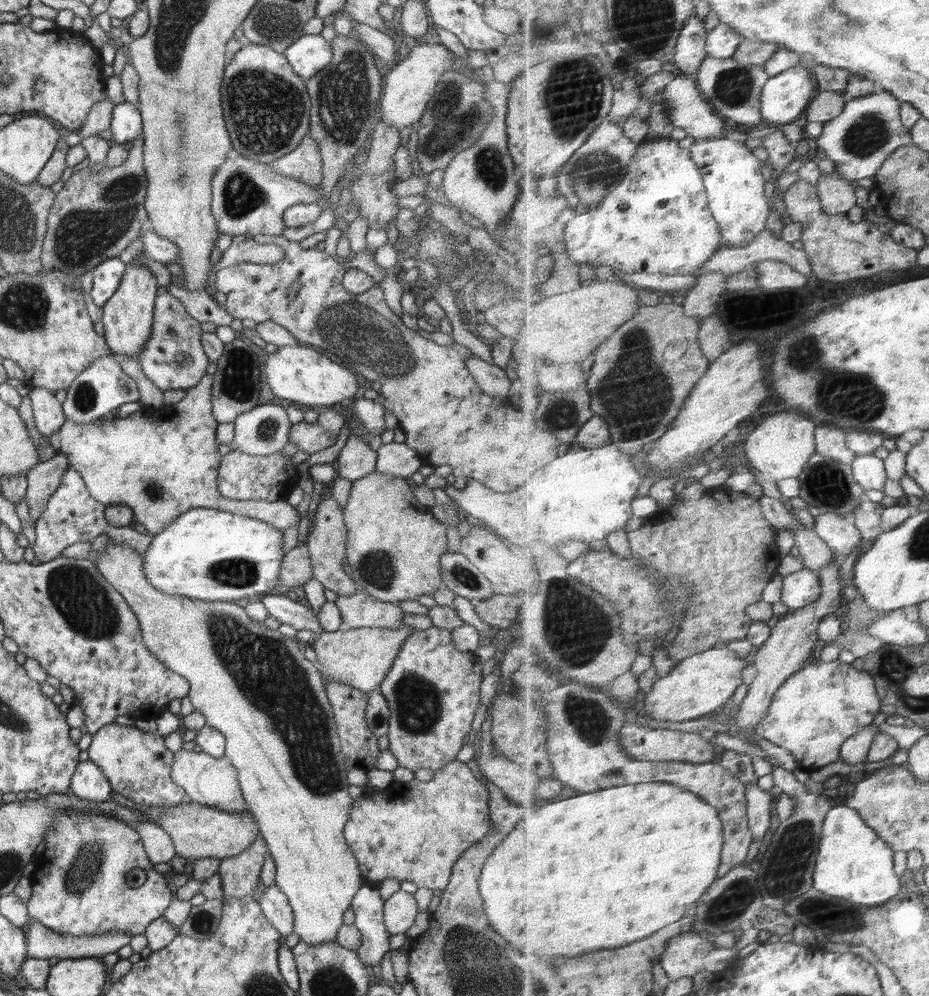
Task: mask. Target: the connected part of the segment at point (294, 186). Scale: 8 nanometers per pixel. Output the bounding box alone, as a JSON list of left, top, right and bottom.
[211,152,323,240]

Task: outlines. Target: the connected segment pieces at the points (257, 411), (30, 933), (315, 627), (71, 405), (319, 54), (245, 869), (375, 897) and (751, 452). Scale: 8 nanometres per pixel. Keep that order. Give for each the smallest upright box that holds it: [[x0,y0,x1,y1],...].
[[232,404,290,456],[25,921,130,959],[262,595,323,636],[62,355,139,424],[283,35,333,80],[218,833,268,901],[351,880,391,967],[746,412,819,482]]

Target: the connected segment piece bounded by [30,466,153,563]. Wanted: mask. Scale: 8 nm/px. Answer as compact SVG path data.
M69 466L63 480L46 503L46 509L35 522L35 541L30 547L36 558L42 563L50 562L50 560L62 556L62 550L67 546L75 542L92 542L99 534L107 534L112 542L128 545L141 557L144 556L152 542L153 535L142 534L128 526L120 528L108 524L105 519L105 508L104 504L97 502L90 496L83 478Z

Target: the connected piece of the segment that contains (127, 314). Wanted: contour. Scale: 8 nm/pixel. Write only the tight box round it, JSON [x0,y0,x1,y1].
[102,260,159,360]

